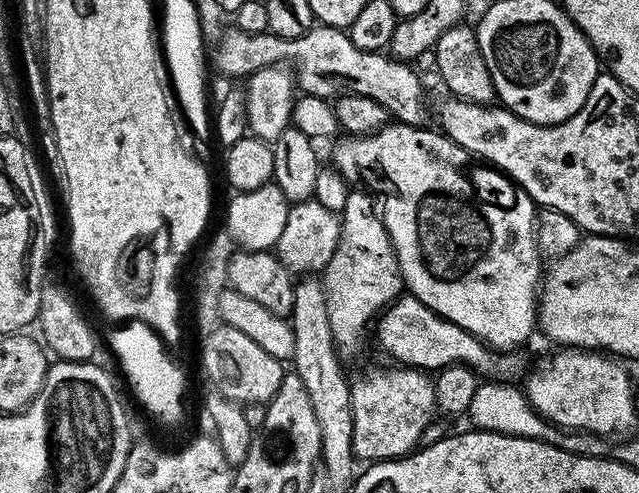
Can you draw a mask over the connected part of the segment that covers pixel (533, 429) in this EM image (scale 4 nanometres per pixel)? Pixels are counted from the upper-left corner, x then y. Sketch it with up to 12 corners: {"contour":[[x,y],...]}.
{"contour":[[482,383],[470,425],[603,456],[603,438],[548,427],[514,383]]}

